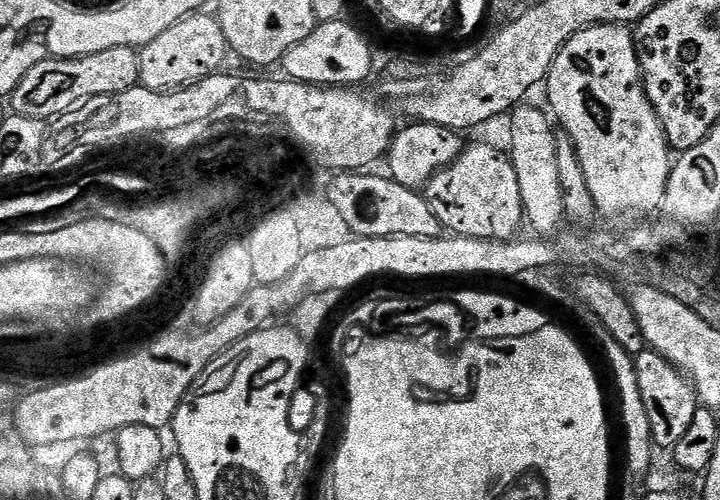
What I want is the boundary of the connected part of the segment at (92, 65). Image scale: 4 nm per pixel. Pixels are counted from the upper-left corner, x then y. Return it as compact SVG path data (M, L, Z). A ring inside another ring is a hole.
M114 46L110 50L102 50L98 54L76 56L73 60L43 60L34 66L34 70L26 70L26 78L18 82L18 86L10 94L12 100L11 111L17 116L38 118L48 122L61 116L63 112L70 112L73 108L93 100L99 96L117 96L126 90L140 84L140 53L130 46Z

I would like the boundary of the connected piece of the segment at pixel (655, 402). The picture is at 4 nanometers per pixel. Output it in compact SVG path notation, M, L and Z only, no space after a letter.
M653 350L635 353L634 356L639 389L642 392L646 410L650 418L652 439L665 450L675 448L678 438L690 430L698 407L696 391L691 380L670 363L664 356Z

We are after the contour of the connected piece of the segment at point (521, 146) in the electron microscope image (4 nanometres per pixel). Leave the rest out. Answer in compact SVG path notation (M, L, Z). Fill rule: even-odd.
M525 104L511 112L512 144L508 151L522 195L525 219L535 235L550 238L558 234L565 221L565 203L562 202L561 182L558 181L557 133L551 117Z

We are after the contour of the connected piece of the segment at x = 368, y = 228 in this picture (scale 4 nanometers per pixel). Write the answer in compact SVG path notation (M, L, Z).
M357 170L355 172L341 172L339 174L333 175L332 185L328 188L328 195L326 195L326 200L329 204L334 205L335 209L342 214L343 221L350 226L350 230L353 232L354 236L357 237L368 237L370 239L378 239L380 237L398 237L398 236L424 236L426 239L434 239L441 235L442 229L438 218L435 217L435 214L432 213L431 209L428 207L428 201L425 197L421 195L419 191L415 188L407 188L402 186L396 180L389 178L387 175L384 176L368 176L372 174L365 174L363 171Z

